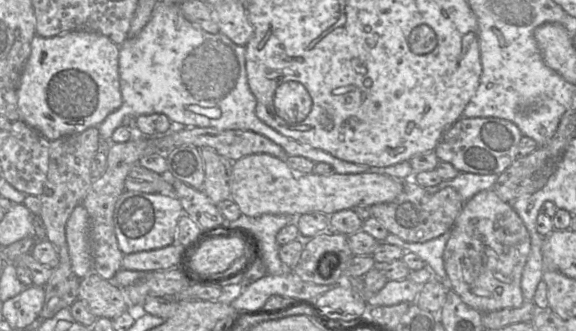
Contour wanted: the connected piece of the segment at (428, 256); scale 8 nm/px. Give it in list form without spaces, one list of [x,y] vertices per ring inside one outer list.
[[[448,230],[439,237],[429,241],[422,243],[412,243],[404,241],[400,237],[389,233],[383,242],[397,245],[405,252],[413,252],[427,263],[427,267],[423,269],[410,271],[408,279],[419,285],[424,285],[434,276],[447,289],[450,289],[450,280],[446,273],[443,262],[444,249],[450,236],[451,230]]]

